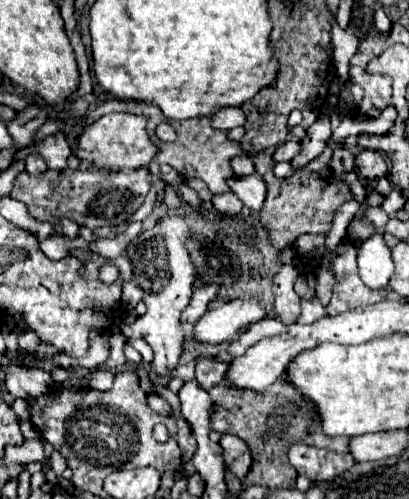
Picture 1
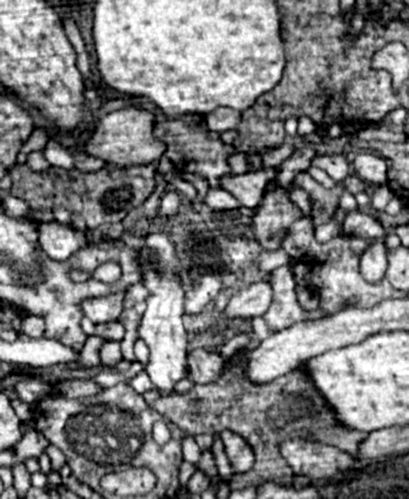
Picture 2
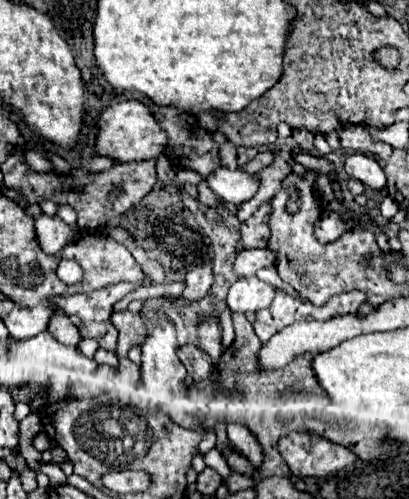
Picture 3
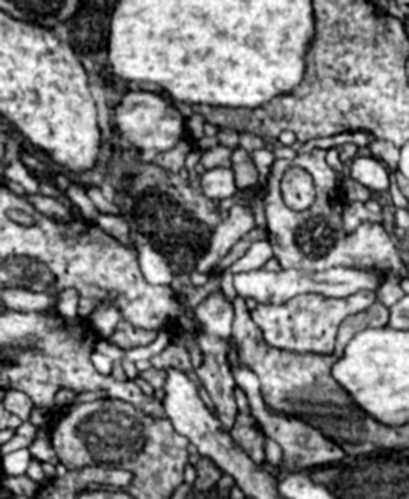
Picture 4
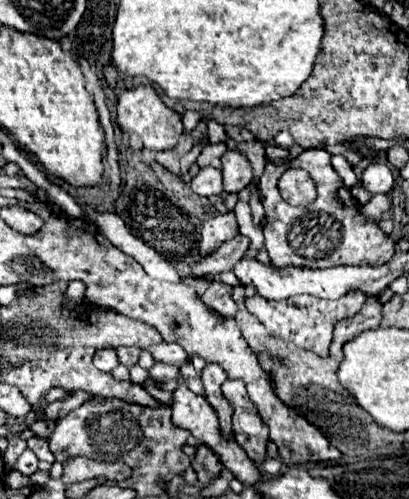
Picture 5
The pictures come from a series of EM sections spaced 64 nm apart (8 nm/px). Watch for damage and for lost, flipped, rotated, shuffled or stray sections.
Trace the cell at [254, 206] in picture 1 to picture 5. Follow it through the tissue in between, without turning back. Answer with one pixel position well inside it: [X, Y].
[208, 182]

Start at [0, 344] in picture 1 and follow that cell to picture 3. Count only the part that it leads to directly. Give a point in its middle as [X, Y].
[43, 348]

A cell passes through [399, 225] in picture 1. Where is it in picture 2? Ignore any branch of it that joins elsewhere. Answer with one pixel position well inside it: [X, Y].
[407, 233]

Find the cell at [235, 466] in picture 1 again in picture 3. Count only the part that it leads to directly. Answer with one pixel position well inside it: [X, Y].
[239, 438]

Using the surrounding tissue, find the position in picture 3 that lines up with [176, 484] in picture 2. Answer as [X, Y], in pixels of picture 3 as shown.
[181, 485]

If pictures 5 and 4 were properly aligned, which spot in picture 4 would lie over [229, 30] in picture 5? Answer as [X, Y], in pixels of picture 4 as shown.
[234, 29]

